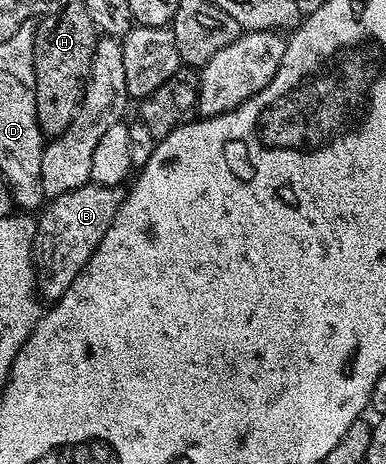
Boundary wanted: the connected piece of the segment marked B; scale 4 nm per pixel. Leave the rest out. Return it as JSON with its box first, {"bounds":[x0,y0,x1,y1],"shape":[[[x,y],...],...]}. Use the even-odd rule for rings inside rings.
{"bounds":[31,181,124,300],"shape":[[[88,181],[83,187],[54,196],[38,212],[31,257],[35,260],[37,291],[44,300],[59,299],[61,293],[73,285],[97,245],[101,245],[101,237],[109,233],[109,225],[113,225],[113,217],[117,217],[124,194],[122,186],[102,187],[100,183]]]}

